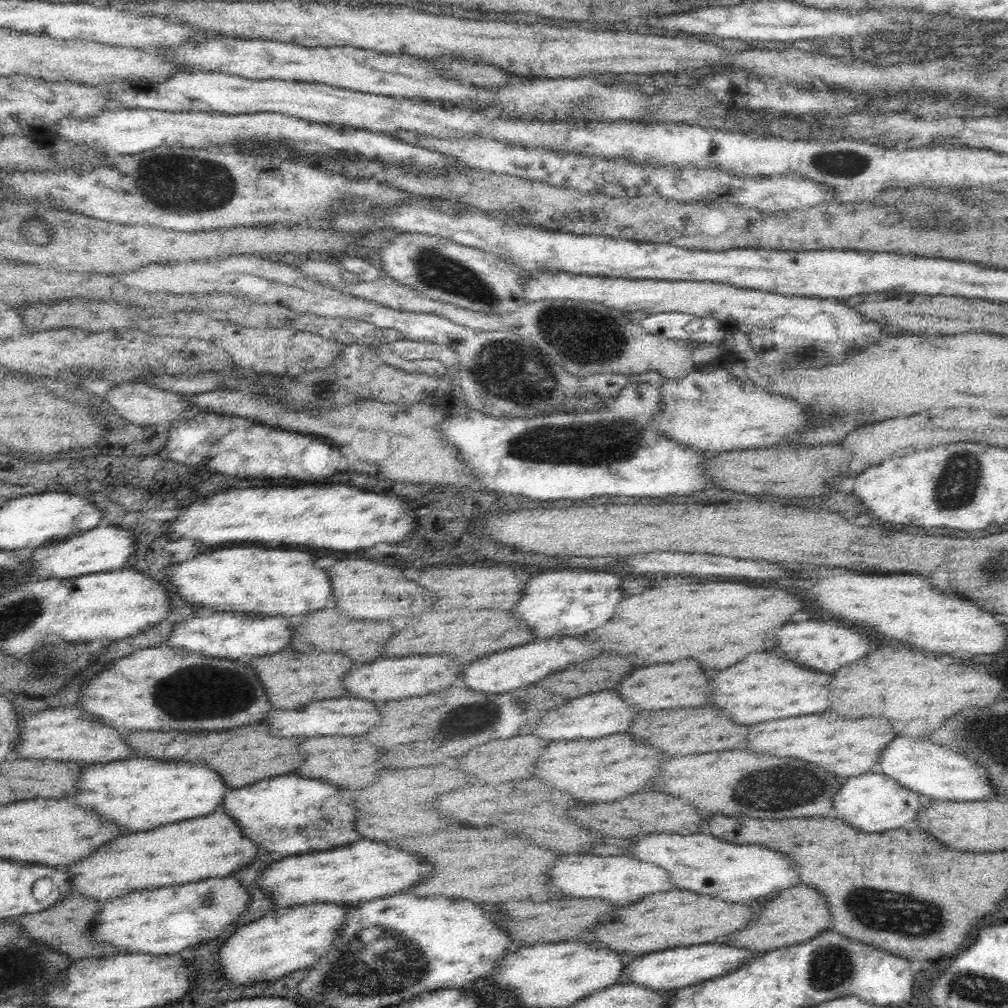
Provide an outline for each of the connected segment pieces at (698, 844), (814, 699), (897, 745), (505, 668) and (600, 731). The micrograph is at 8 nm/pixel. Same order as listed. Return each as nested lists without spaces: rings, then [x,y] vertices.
[[[652,834],[638,840],[632,846],[630,854],[638,862],[654,864],[664,869],[668,873],[668,879],[672,881],[672,888],[710,894],[714,899],[724,902],[755,902],[765,899],[770,892],[778,892],[792,886],[792,882],[798,882],[794,865],[784,858],[784,854],[772,852],[762,846],[736,846],[704,834]]]
[[[748,654],[744,662],[718,672],[712,678],[710,704],[736,718],[736,724],[756,724],[764,720],[790,718],[824,712],[828,708],[830,674],[813,672],[796,666],[790,660],[770,654]]]
[[[894,738],[882,750],[878,766],[882,775],[890,776],[901,788],[922,794],[922,798],[968,802],[994,794],[982,767],[968,762],[962,754],[946,750],[944,746],[934,746],[926,738]]]
[[[556,636],[546,642],[532,642],[526,646],[518,646],[518,648],[506,650],[506,652],[498,652],[498,654],[478,659],[478,662],[474,662],[472,666],[468,666],[462,672],[462,680],[472,691],[499,695],[522,689],[526,685],[536,685],[538,680],[542,680],[544,676],[548,676],[550,672],[554,672],[558,668],[564,668],[572,662],[582,662],[584,658],[596,656],[600,652],[600,648],[602,648],[602,642],[596,642],[596,640]]]
[[[598,692],[598,694],[588,694],[580,696],[576,700],[566,702],[564,706],[558,706],[552,712],[546,712],[538,728],[534,730],[534,736],[546,738],[546,740],[576,740],[576,738],[600,738],[616,732],[624,732],[630,726],[630,720],[636,716],[632,706],[628,706],[624,700],[616,696],[616,692]]]

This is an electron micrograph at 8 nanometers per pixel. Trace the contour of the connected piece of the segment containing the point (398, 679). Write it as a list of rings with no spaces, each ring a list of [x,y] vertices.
[[[410,656],[410,658],[378,660],[374,662],[374,674],[344,674],[344,676],[346,676],[344,688],[348,696],[378,703],[386,699],[406,698],[406,694],[430,694],[430,690],[442,690],[442,686],[450,686],[450,682],[458,678],[458,664],[442,656]]]

